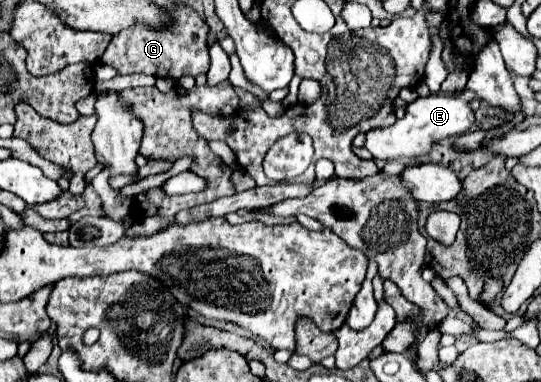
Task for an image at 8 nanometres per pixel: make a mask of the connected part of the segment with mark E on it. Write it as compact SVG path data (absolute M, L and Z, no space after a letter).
M427 96L417 98L405 110L403 118L397 118L393 126L375 128L367 132L365 148L373 154L375 160L389 162L389 160L413 160L427 156L435 144L441 140L461 136L473 124L473 110L469 108L469 100L465 96L451 98L451 96Z

